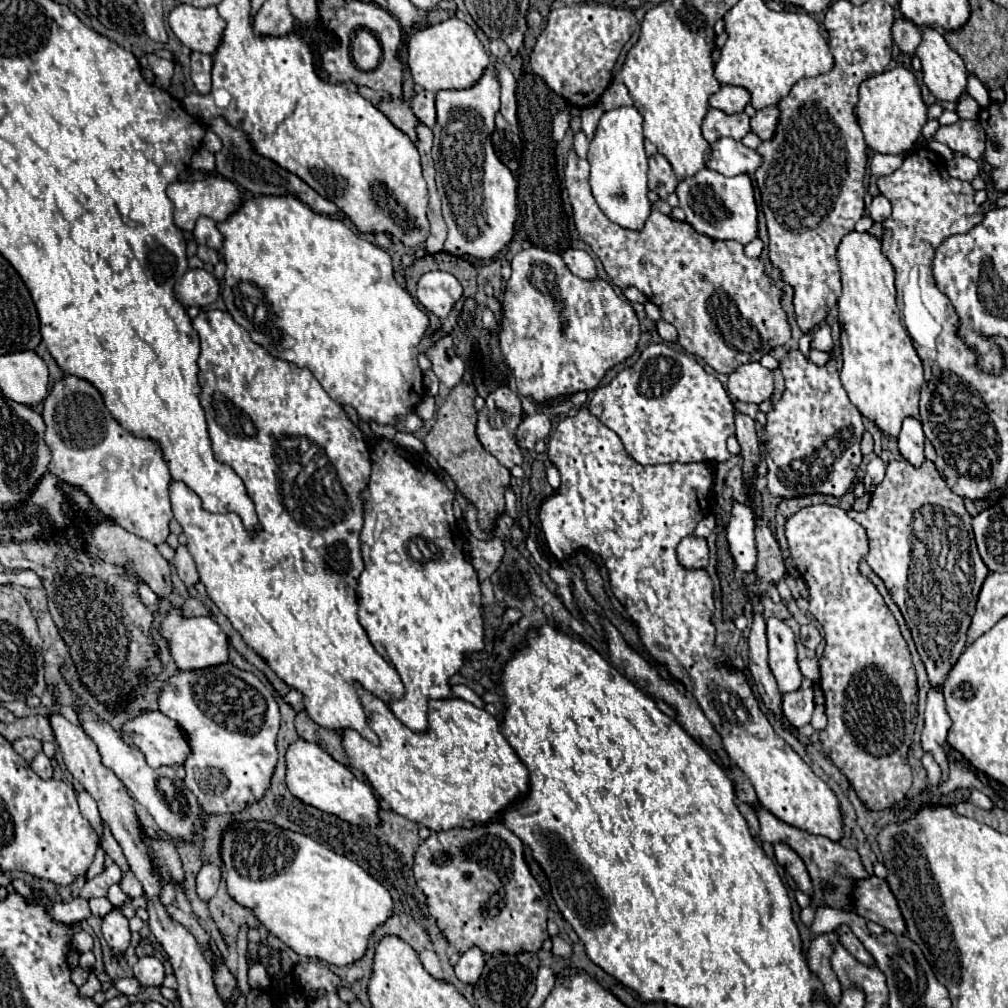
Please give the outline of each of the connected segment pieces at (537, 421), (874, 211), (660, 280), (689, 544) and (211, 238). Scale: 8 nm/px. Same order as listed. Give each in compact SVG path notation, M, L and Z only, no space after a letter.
M535 413L535 415L527 415L521 425L517 427L517 445L521 449L533 449L533 445L541 439L547 439L552 429L552 424L543 413Z
M883 195L873 197L873 203L869 207L869 215L871 215L871 219L875 223L883 223L891 215L891 203L889 203L889 199L883 197Z
M571 151L567 157L565 183L579 237L591 245L591 249L601 259L607 275L621 291L635 287L661 309L661 317L667 323L675 325L679 343L687 353L701 357L717 373L731 375L739 365L761 361L763 355L771 353L775 347L785 345L791 339L791 325L787 323L787 313L781 305L783 291L773 285L771 277L765 271L765 265L759 259L745 255L745 247L741 243L705 237L697 233L689 223L675 221L655 209L651 211L643 231L629 231L619 227L617 223L609 221L595 203L589 189L589 163L587 159L579 159L575 151Z
M685 537L677 545L677 561L681 561L685 569L703 569L707 565L707 555L709 555L709 549L705 539Z
M201 217L197 221L197 225L193 229L193 235L195 235L195 241L199 245L205 243L205 245L217 249L217 251L221 251L221 247L223 247L223 235L217 229L217 223L213 219L209 219L209 217Z

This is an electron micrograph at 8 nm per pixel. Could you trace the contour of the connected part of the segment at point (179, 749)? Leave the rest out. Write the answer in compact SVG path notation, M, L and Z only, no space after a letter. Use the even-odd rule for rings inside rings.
M159 711L135 717L133 721L125 723L123 731L125 731L125 735L131 735L133 743L145 753L145 759L153 769L157 769L161 765L183 765L185 757L189 757L189 741L185 741L185 733L181 733L181 729L177 729L177 723L173 719L165 717Z

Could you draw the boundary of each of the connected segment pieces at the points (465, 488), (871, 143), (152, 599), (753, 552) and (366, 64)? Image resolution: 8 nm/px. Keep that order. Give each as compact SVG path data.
M459 383L451 389L451 393L437 411L435 427L425 437L425 447L437 459L439 467L443 467L451 475L463 497L475 505L481 529L495 529L495 521L499 515L503 515L505 509L503 493L511 483L511 473L483 449L475 435L477 423L477 411L473 407L475 395L477 395L475 387L469 383Z
M895 67L863 81L859 87L857 119L867 147L875 153L909 153L927 123L927 107L915 75L905 67Z
M143 583L143 585L139 587L139 597L141 597L141 601L143 601L153 613L159 613L159 611L161 611L161 609L159 609L159 597L149 589L149 585Z
M733 503L731 521L727 527L727 543L739 573L753 573L757 569L757 541L753 511L747 505Z
M357 29L351 43L351 57L363 71L373 71L381 59L381 47L369 29Z

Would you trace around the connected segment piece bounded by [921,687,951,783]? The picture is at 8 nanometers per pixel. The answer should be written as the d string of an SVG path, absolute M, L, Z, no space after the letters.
M933 689L927 695L927 709L925 709L925 727L921 733L921 745L925 753L931 753L933 759L941 767L941 783L949 779L949 763L945 755L945 741L947 741L947 731L951 727L951 719L945 711L945 701L941 689Z

